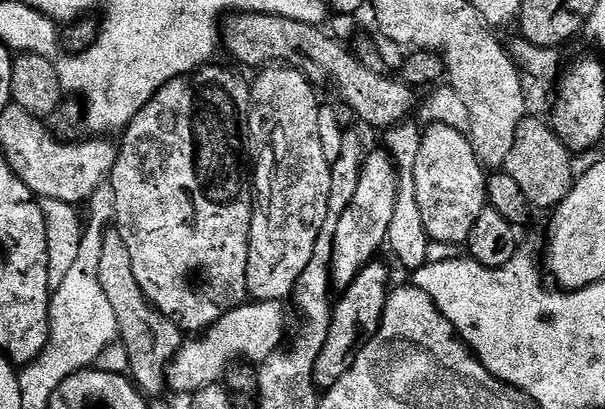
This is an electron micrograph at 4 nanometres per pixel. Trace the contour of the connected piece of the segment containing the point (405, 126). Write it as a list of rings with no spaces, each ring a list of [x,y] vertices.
[[[407,120],[387,129],[384,134],[386,136],[385,144],[383,144],[385,151],[391,154],[392,160],[399,170],[399,198],[394,208],[393,221],[390,222],[387,245],[409,272],[415,272],[429,261],[428,250],[432,247],[425,227],[422,226],[422,214],[418,211],[417,195],[414,189],[414,167],[421,149],[423,133],[417,123],[415,123],[416,125],[412,123]]]

